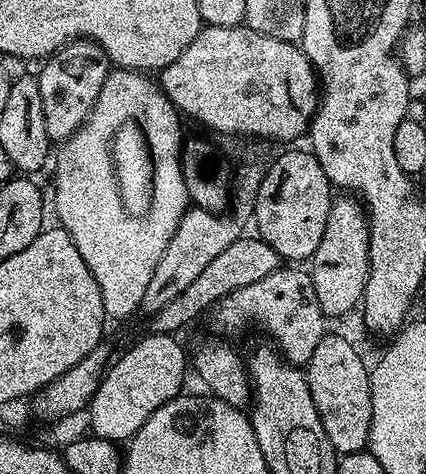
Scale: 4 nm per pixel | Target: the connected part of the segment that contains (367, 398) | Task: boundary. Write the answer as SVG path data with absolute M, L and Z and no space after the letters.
M334 331L327 332L320 339L312 359L304 367L306 382L316 403L324 435L339 455L361 453L369 446L372 427L372 391L370 390L370 369L362 362L358 349L346 337Z

